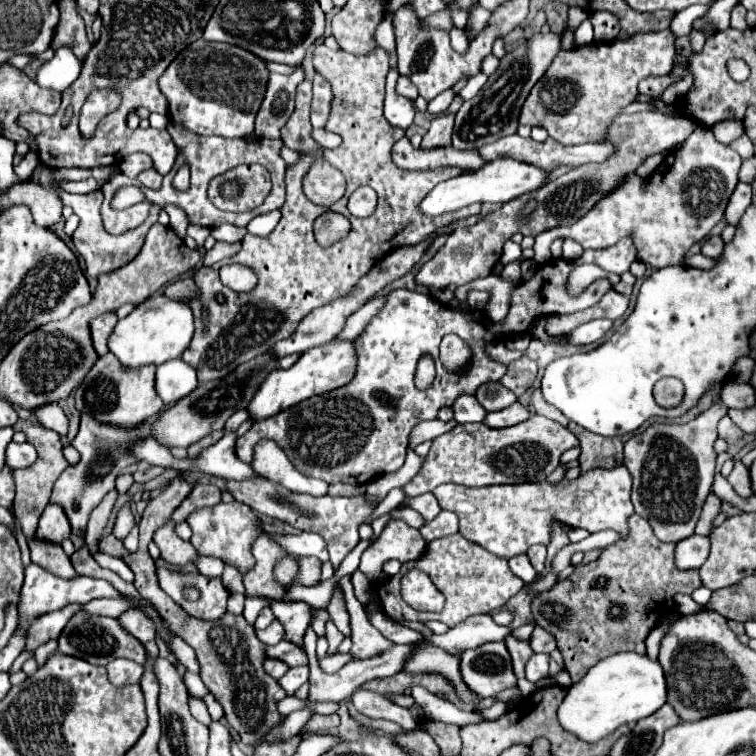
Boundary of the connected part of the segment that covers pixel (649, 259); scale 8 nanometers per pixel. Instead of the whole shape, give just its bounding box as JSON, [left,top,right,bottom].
[534,124,740,268]

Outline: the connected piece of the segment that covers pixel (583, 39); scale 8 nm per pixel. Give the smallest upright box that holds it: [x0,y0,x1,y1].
[574,20,594,46]

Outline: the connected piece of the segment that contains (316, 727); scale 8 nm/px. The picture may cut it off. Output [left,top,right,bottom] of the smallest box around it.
[302,714,340,734]

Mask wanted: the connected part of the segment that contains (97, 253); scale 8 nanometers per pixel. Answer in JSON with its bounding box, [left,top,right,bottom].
[60,190,162,278]

